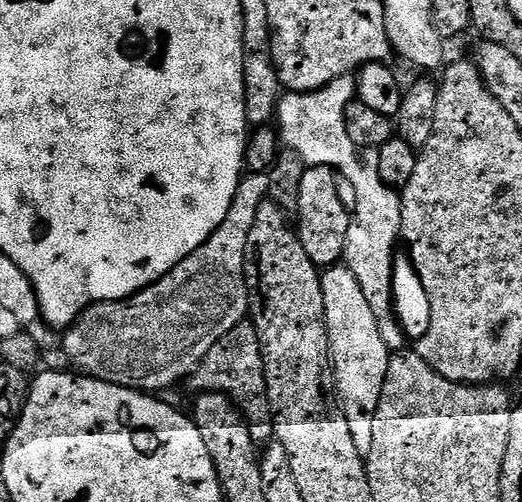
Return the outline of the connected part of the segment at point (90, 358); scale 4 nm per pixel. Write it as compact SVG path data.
M266 173L247 174L239 182L236 197L232 197L232 205L228 209L228 217L220 221L216 233L212 233L212 237L208 237L208 241L204 241L196 253L184 257L184 261L180 261L180 265L173 267L164 278L126 299L94 303L86 308L65 328L63 335L66 336L60 340L71 366L92 379L147 393L166 393L162 391L193 375L204 361L208 349L212 349L220 337L232 333L232 329L247 318L250 309L250 291L246 287L248 233L252 233L256 212L269 196L269 181L270 176Z

